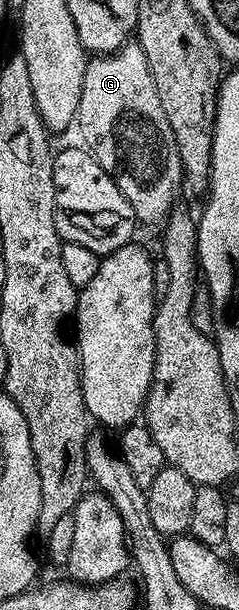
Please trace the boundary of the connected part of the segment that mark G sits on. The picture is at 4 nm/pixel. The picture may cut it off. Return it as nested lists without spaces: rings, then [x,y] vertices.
[[[127,42],[112,55],[99,55],[86,62],[75,131],[81,134],[80,142],[92,153],[95,161],[99,161],[115,185],[119,185],[123,197],[127,197],[136,213],[138,222],[159,225],[170,216],[178,206],[177,198],[183,192],[183,165],[179,161],[175,133],[171,133],[167,113],[163,113],[163,101],[159,101],[159,92],[155,89],[147,57],[137,42]]]

